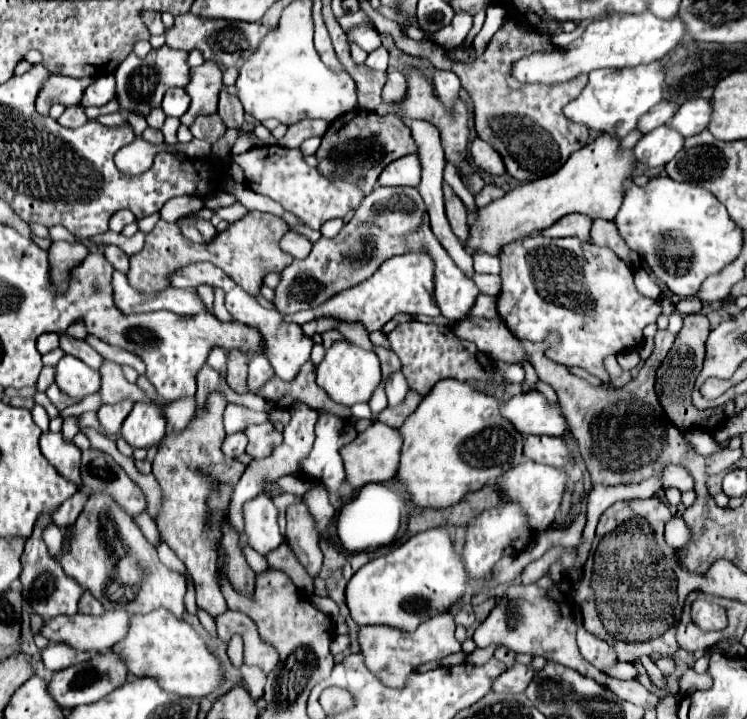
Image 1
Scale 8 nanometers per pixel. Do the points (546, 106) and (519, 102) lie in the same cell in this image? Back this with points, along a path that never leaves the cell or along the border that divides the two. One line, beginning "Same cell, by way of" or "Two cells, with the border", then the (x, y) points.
Same cell, by way of (543, 102)

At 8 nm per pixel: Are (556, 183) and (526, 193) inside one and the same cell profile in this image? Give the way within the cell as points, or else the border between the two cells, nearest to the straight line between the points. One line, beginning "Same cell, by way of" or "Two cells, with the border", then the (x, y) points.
Same cell, by way of (546, 201)

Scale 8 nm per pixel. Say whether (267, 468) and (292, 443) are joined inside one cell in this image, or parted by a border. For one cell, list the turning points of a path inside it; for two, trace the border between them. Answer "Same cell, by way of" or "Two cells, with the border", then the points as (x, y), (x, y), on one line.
Same cell, by way of (294, 455)

